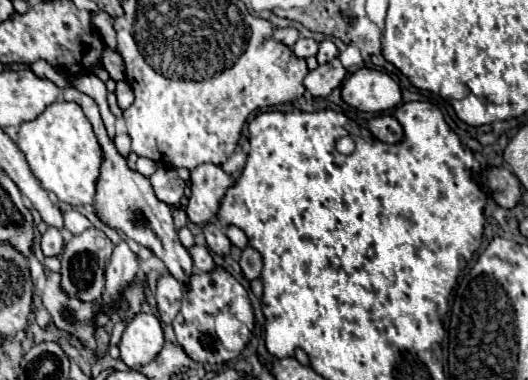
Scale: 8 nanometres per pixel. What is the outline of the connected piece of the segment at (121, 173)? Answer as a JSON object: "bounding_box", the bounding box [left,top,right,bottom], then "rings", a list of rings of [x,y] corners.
{"bounding_box":[64,87,194,289],"rings":[[[74,87],[64,89],[64,99],[74,101],[74,103],[78,103],[82,107],[82,111],[90,119],[90,123],[94,127],[94,133],[96,133],[96,137],[98,137],[98,141],[102,145],[102,151],[104,151],[102,173],[100,173],[100,181],[96,185],[96,209],[98,209],[100,219],[104,223],[108,223],[110,227],[124,231],[136,243],[152,249],[154,255],[158,255],[164,261],[164,265],[168,267],[172,277],[176,277],[182,283],[182,287],[188,289],[188,281],[190,281],[190,277],[194,273],[194,261],[192,261],[190,253],[180,245],[180,241],[176,237],[176,227],[172,223],[170,207],[166,203],[162,203],[154,195],[150,181],[144,175],[132,171],[128,167],[126,159],[118,153],[116,145],[110,141],[110,137],[106,133],[106,127],[102,123],[102,117],[100,117],[100,111],[98,111],[98,105],[94,103],[94,99],[90,99],[88,95],[80,93]]]}

